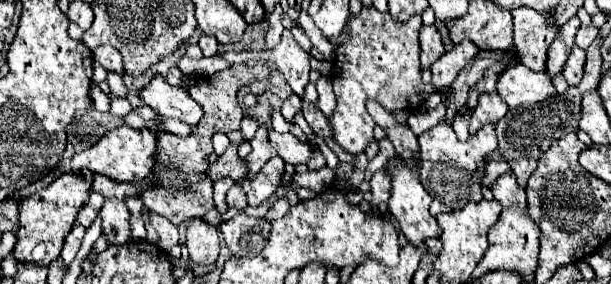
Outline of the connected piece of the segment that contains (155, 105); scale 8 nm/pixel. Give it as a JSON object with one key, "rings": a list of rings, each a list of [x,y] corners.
{"rings":[[[155,75],[143,89],[139,89],[139,99],[157,115],[175,117],[187,125],[197,125],[203,115],[201,105],[195,103],[183,87],[169,85],[161,75]]]}

